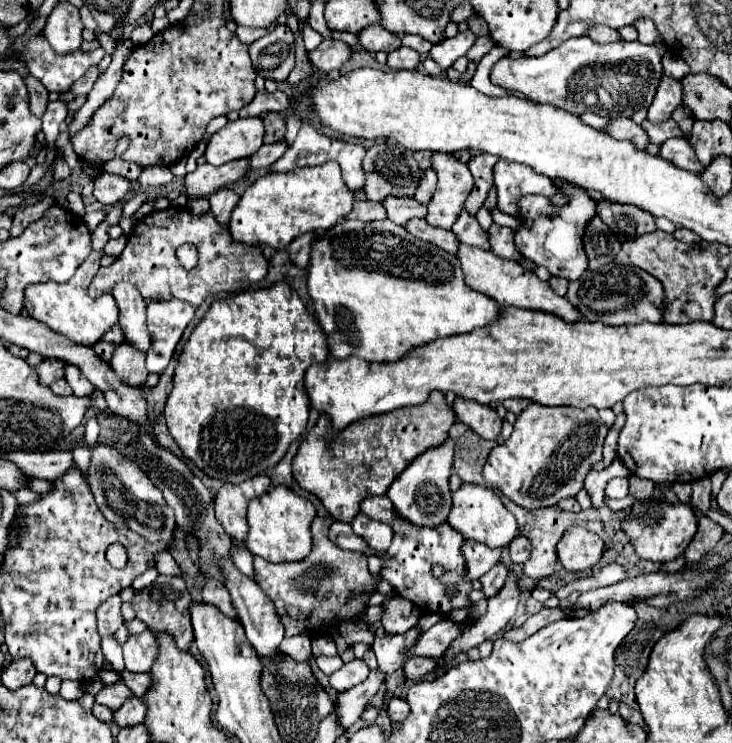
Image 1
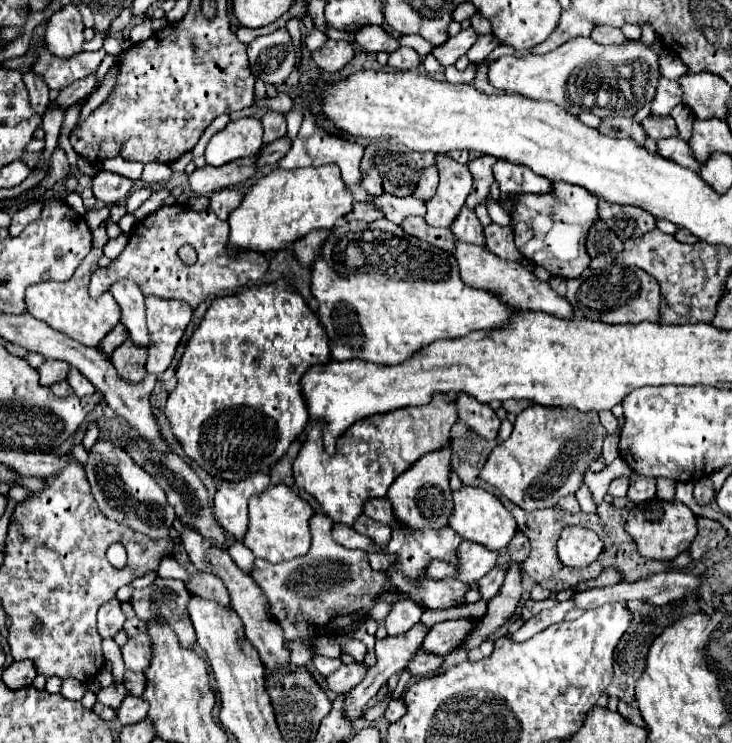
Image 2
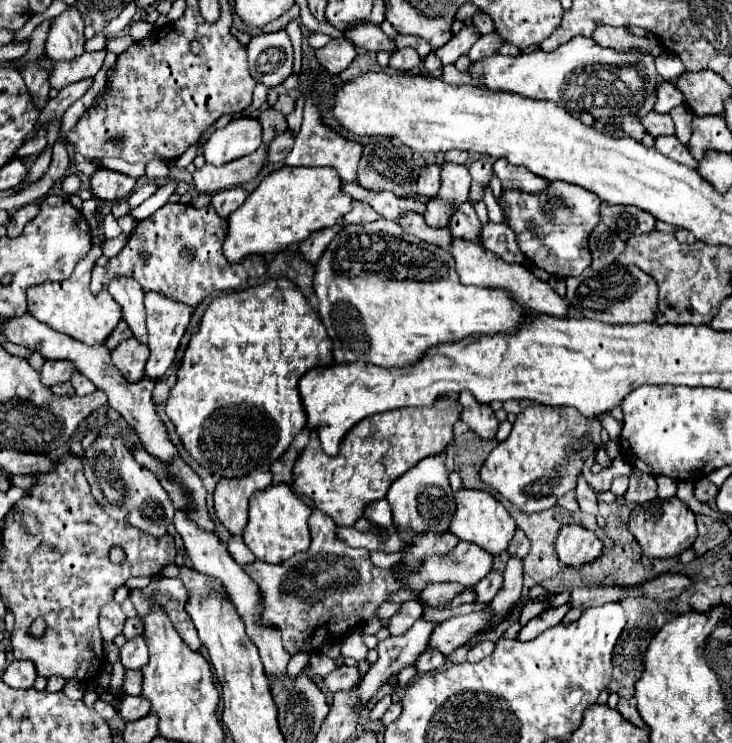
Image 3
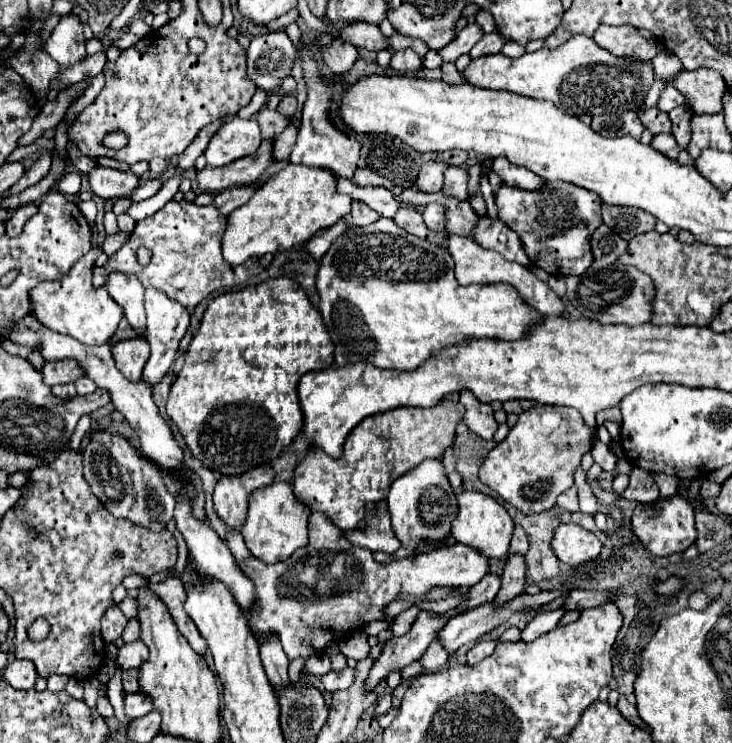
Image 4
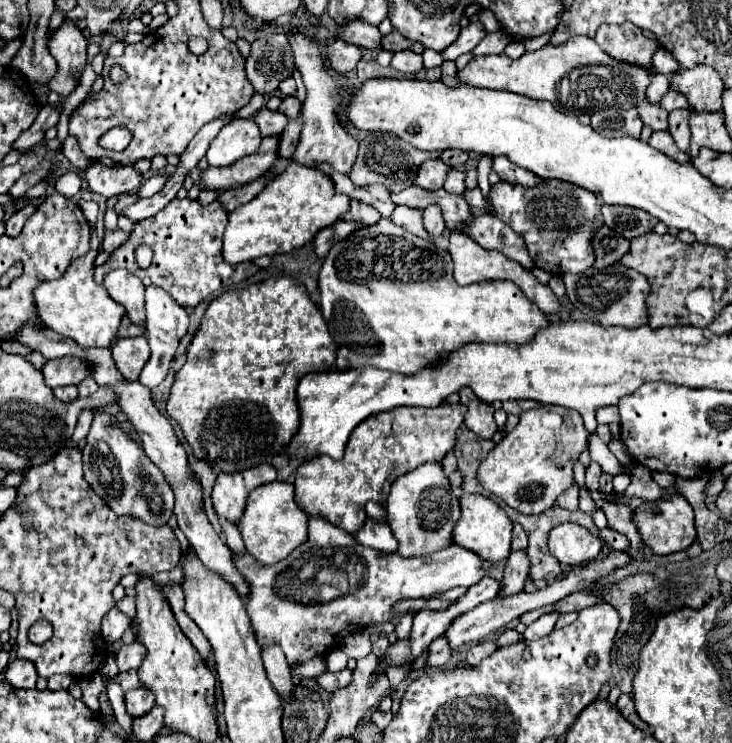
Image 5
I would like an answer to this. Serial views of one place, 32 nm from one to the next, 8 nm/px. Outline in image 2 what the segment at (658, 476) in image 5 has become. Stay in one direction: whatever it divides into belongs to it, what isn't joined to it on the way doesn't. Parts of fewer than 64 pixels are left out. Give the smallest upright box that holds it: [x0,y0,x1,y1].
[657,478,676,501]

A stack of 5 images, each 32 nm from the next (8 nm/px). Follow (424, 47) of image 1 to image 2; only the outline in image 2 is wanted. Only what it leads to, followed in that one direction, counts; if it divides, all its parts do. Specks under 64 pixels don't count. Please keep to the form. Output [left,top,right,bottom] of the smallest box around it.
[400,36,432,56]

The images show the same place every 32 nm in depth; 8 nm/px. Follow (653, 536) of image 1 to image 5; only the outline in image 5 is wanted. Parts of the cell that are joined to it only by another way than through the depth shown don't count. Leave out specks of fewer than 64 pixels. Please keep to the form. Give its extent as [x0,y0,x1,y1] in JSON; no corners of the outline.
[632,494,696,556]

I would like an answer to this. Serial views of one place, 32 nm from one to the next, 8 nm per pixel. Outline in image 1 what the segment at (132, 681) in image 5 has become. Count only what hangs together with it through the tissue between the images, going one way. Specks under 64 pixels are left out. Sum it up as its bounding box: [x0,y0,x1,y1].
[122,670,152,698]

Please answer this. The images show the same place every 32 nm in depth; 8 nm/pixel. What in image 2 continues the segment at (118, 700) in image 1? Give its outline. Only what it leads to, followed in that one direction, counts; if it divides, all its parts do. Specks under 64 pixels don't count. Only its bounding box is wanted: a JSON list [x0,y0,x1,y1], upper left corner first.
[98,684,128,708]

